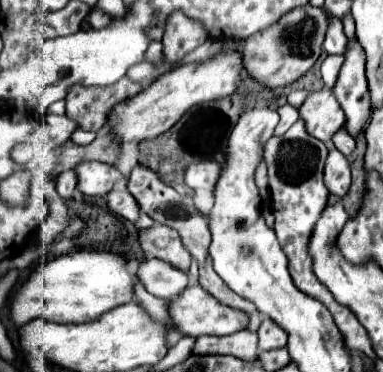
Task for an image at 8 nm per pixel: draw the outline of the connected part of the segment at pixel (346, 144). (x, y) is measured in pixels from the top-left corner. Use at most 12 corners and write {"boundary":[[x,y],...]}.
{"boundary":[[345,125],[331,137],[343,155],[355,149],[355,139]]}

